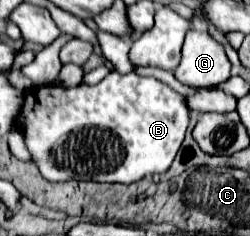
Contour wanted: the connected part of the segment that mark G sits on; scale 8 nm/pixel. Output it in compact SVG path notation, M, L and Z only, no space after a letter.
M189 29L181 55L181 65L175 69L175 77L183 85L195 89L211 87L231 75L231 63L223 51L223 45L209 33Z

